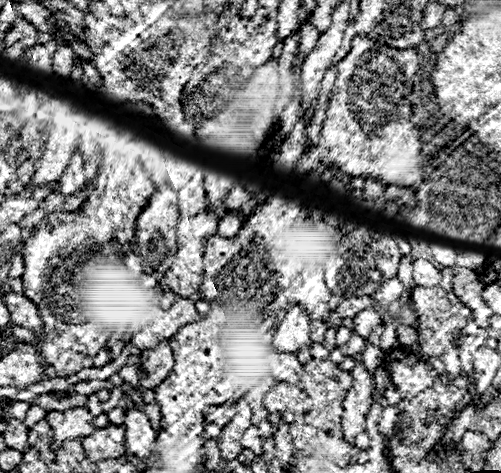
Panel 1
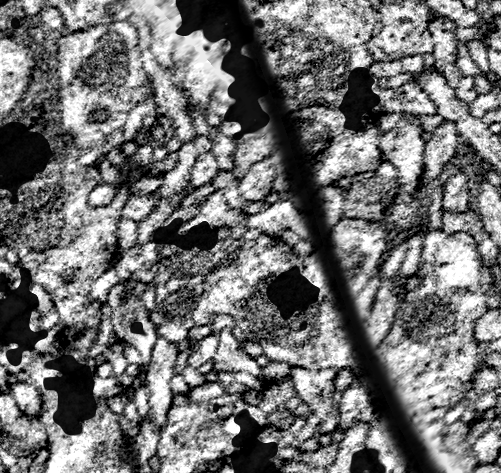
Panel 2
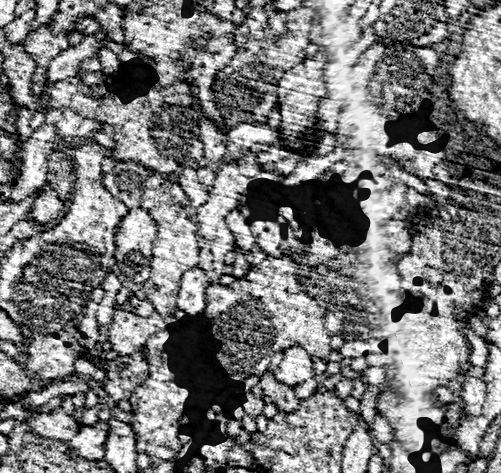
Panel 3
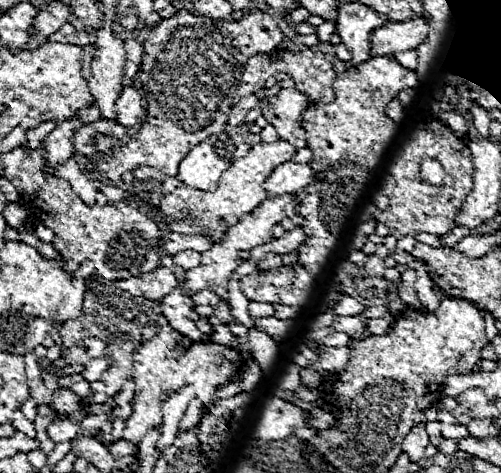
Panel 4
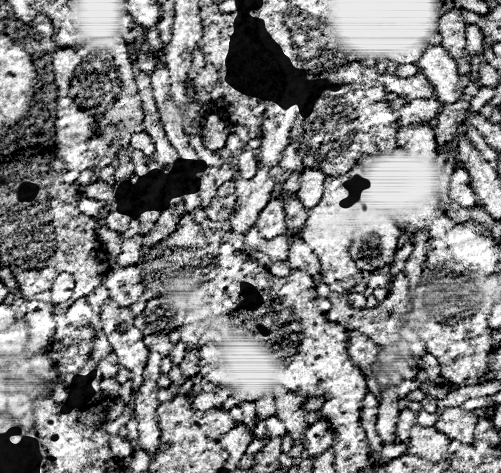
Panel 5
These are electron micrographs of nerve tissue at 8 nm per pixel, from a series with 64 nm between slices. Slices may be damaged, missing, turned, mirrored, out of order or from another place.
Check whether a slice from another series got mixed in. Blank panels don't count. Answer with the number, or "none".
none

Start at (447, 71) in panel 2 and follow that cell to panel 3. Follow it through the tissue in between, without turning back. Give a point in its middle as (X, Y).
(44, 45)

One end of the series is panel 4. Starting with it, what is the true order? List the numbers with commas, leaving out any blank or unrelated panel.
4, 3, 1, 5, 2

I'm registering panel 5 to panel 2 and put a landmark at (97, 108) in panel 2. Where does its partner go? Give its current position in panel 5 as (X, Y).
(87, 121)

